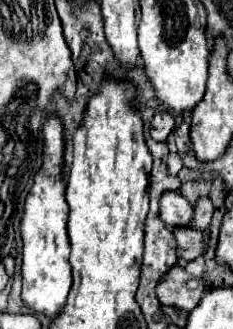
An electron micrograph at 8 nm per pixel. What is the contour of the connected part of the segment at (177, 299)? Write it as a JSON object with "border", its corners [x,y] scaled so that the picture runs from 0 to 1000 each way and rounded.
{"border":[[[777,809],[734,815],[725,839],[691,851],[691,863],[674,869],[674,900],[691,924],[777,936],[794,948],[820,948],[854,924],[871,894],[880,894],[871,845],[820,839]]]}

